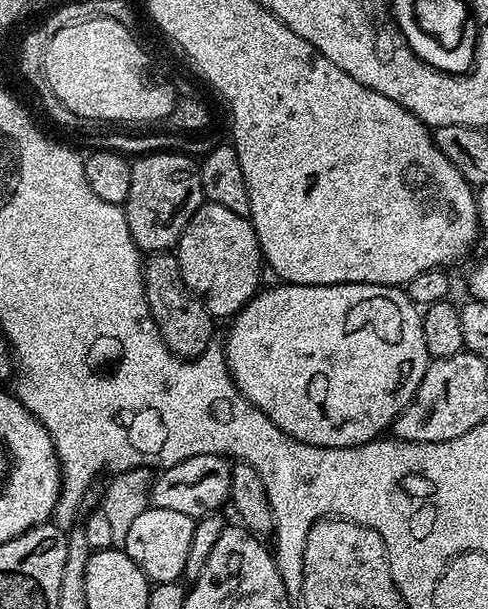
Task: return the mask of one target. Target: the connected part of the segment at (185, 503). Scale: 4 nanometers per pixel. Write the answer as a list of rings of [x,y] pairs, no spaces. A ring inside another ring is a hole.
[[[201,454],[192,456],[188,460],[180,460],[178,464],[172,464],[163,469],[161,473],[153,479],[150,490],[149,505],[156,508],[168,508],[172,512],[184,512],[184,516],[192,519],[200,519],[211,512],[218,512],[230,501],[230,468],[231,463],[221,454]]]

